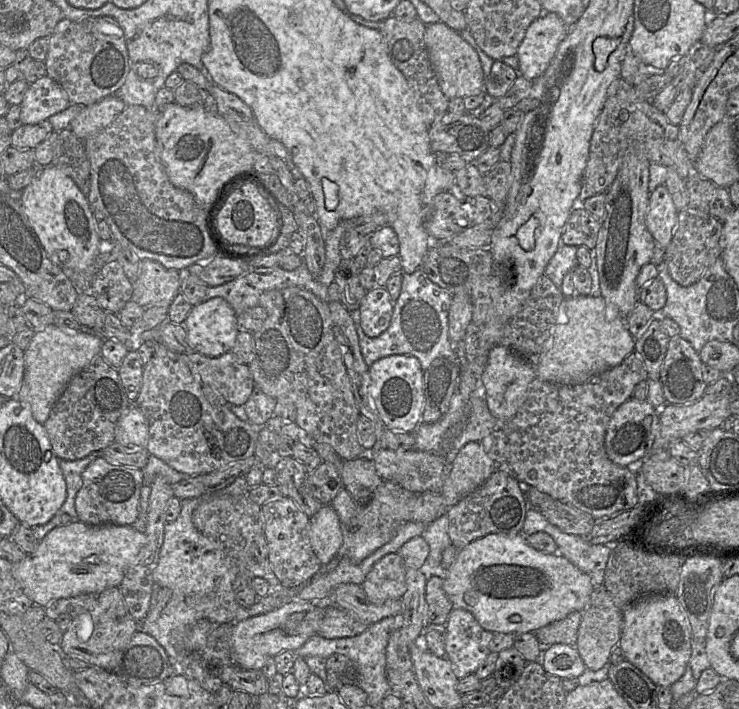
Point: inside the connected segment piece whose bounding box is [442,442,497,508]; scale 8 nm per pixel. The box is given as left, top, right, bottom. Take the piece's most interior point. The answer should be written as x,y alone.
471,466

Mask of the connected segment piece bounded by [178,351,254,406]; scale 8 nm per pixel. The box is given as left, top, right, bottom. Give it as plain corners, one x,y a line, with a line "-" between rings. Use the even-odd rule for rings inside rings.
232,351
217,357
199,352
178,355
202,385
208,385
229,403
243,406
249,399
254,379
250,368

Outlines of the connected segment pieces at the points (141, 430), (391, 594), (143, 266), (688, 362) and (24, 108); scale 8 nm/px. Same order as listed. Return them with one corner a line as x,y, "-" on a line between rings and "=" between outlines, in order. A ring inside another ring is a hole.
133,403
122,415
116,426
115,441
124,446
146,448
148,424
142,412
=
389,553
379,559
362,583
363,590
373,603
401,599
406,592
406,567
399,553
=
143,259
139,265
139,276
133,283
131,300
144,308
169,307
180,292
179,271
167,269
161,263
=
680,335
669,340
659,381
669,404
691,403
705,394
703,363
692,345
=
47,75
29,84
20,106
23,125
38,124
71,105
67,93

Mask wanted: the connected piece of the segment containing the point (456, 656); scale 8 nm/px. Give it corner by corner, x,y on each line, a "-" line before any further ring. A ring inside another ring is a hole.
453,608
446,622
445,650
453,672
458,679
474,674
490,654
489,645
494,633
483,629
475,617
467,610

